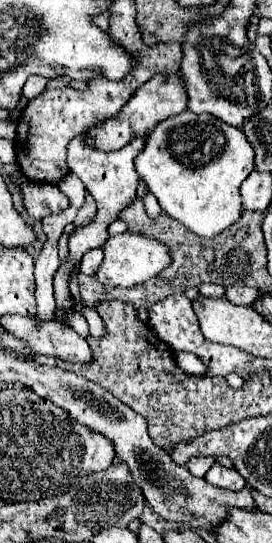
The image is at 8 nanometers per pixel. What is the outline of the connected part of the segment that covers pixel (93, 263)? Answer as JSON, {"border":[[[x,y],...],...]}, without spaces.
{"border":[[[92,248],[90,252],[84,254],[84,258],[80,262],[80,272],[96,276],[96,270],[100,268],[102,260],[104,260],[104,250],[102,248]]]}

